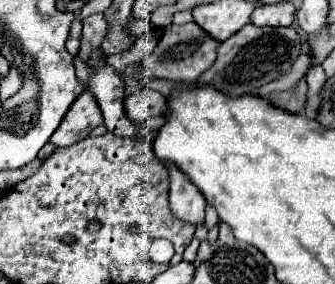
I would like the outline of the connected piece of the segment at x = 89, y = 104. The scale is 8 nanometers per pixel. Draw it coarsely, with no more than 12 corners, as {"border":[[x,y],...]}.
{"border":[[85,91],[51,137],[55,147],[85,139],[103,123],[95,97]]}

